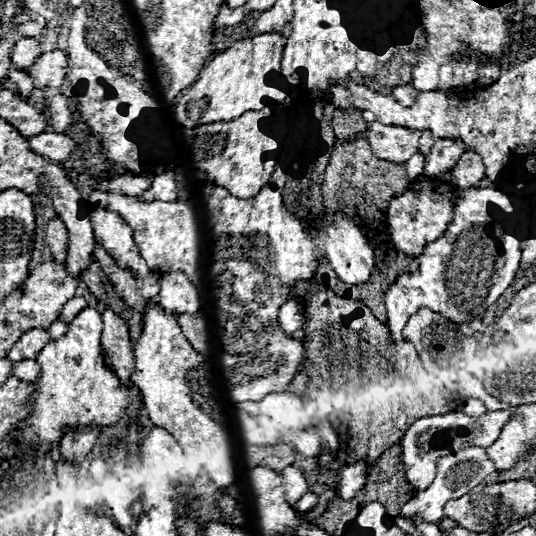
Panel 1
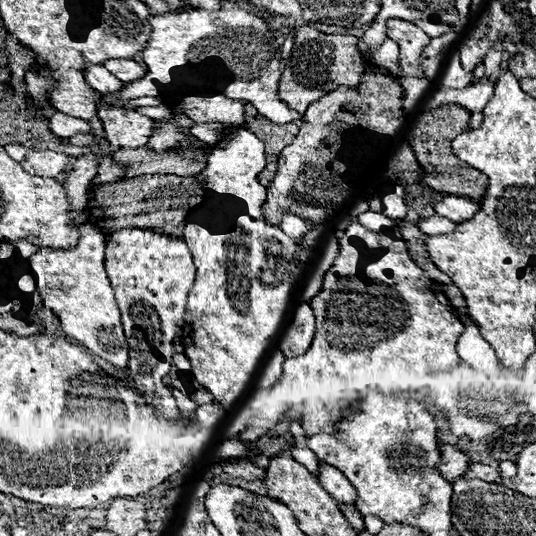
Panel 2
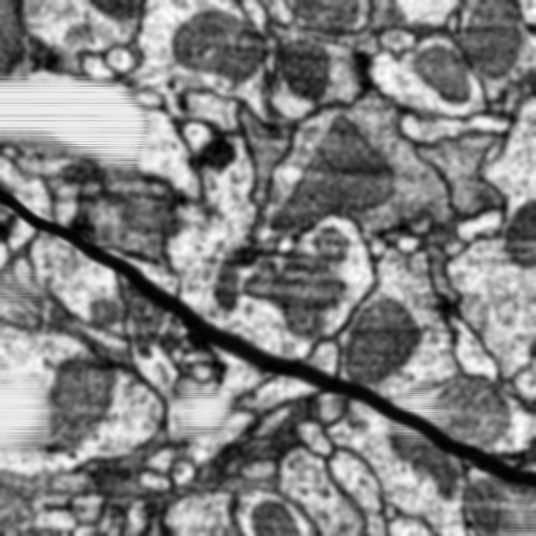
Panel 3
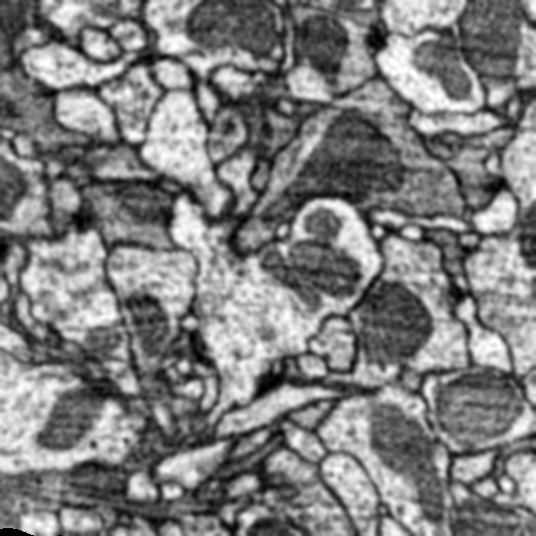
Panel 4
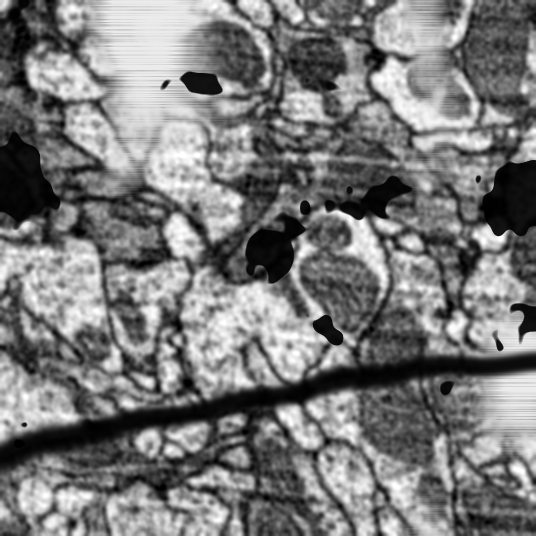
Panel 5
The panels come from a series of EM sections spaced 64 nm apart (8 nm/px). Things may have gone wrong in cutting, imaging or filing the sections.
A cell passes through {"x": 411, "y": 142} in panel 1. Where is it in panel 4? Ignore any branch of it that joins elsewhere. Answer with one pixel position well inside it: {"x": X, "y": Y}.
{"x": 135, "y": 97}

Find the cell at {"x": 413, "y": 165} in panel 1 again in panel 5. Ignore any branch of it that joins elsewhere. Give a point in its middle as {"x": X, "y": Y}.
{"x": 177, "y": 167}

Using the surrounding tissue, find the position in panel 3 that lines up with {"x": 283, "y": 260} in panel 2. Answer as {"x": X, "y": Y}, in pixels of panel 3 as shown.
{"x": 273, "y": 275}

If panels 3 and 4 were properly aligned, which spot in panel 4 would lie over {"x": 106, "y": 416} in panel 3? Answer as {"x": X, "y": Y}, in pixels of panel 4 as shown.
{"x": 99, "y": 432}

